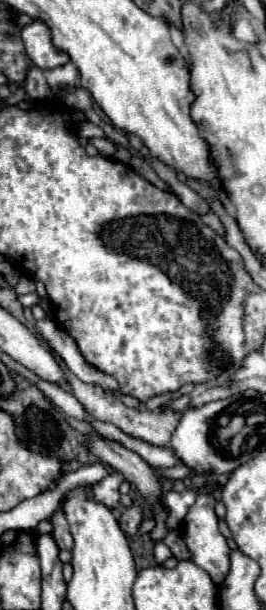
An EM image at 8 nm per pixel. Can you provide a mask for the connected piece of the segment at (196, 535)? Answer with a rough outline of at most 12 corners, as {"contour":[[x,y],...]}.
{"contour":[[200,494],[184,518],[192,562],[222,584],[230,548],[218,530],[216,500]]}

